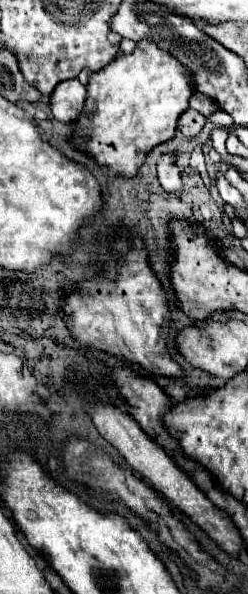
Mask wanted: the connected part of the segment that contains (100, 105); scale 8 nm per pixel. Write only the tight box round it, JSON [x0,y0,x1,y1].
[76,41,194,177]

